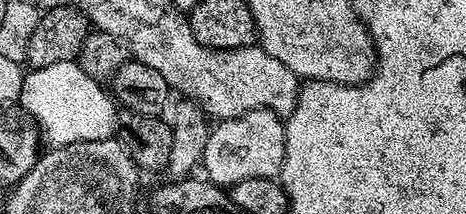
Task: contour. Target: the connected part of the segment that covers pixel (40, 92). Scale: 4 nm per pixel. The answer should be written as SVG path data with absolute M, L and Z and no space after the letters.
M50 66L40 70L28 69L23 75L21 92L17 102L24 115L30 118L37 127L40 135L45 136L46 141L48 138L52 147L68 146L74 142L88 142L89 140L105 140L112 137L116 133L115 115L117 113L117 106L112 95L106 89L103 91L103 88L59 90L59 73L61 73L60 67Z

